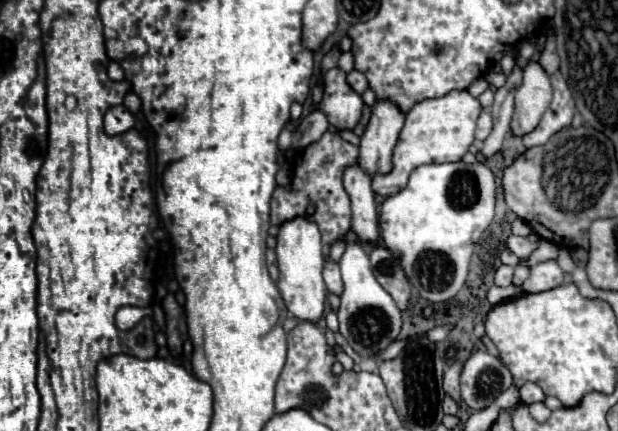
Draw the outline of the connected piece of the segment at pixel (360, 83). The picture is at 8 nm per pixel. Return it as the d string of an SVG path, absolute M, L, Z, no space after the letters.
M360 70L348 72L348 84L350 84L358 94L362 94L362 92L368 88L368 80L366 80L366 76L364 76Z

